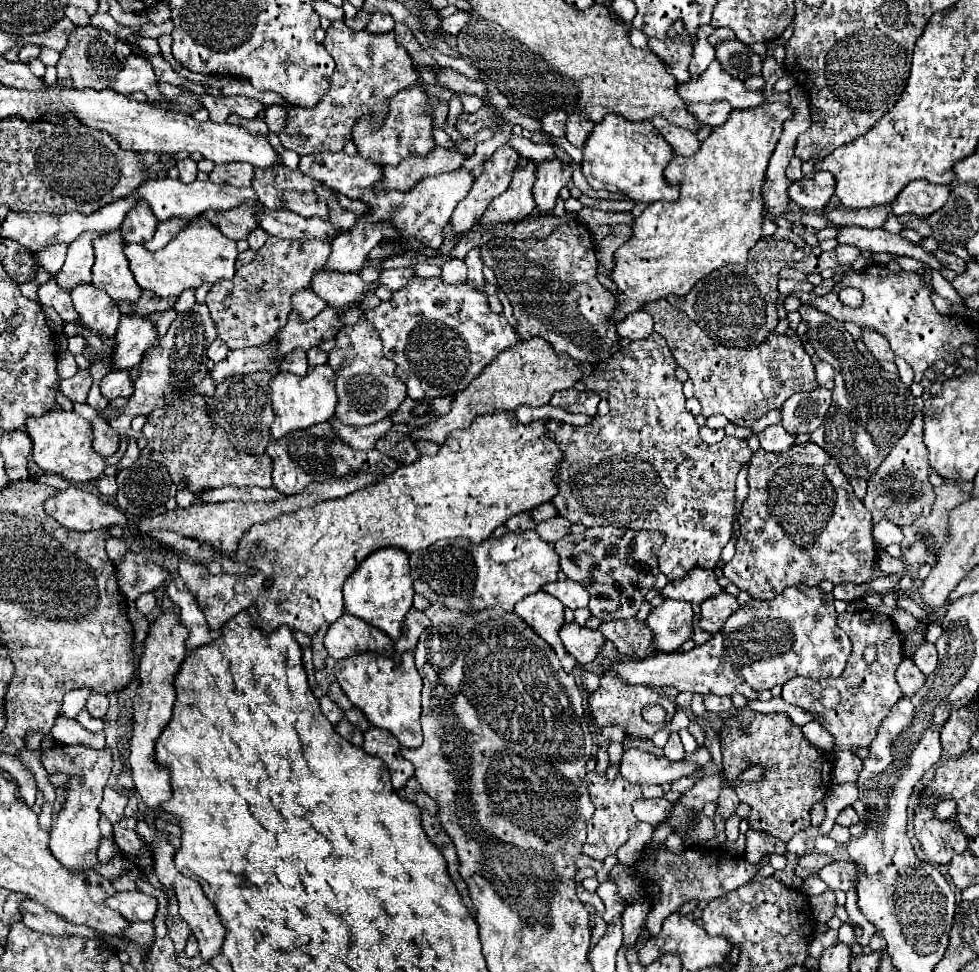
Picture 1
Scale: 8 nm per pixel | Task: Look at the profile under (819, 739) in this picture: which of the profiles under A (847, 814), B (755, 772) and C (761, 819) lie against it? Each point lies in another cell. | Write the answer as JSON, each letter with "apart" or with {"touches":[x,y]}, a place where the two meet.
{"A":"apart","B":"apart","C":{"touches":[811,744]}}

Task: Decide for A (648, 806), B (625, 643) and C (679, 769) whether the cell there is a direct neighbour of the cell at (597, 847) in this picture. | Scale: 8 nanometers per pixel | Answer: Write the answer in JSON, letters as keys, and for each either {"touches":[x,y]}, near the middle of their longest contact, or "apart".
{"A":{"touches":[633,811]},"B":"apart","C":{"touches":[627,779]}}

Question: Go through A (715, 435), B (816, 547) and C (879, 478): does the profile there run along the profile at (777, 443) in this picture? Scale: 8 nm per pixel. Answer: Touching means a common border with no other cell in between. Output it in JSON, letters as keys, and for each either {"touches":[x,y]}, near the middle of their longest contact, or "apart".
{"A":"apart","B":{"touches":[776,451]},"C":"apart"}

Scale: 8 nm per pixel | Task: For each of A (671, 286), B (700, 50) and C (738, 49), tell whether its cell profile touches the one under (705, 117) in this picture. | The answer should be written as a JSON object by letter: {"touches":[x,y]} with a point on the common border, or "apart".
{"A":{"touches":[724,122]},"B":"apart","C":"apart"}

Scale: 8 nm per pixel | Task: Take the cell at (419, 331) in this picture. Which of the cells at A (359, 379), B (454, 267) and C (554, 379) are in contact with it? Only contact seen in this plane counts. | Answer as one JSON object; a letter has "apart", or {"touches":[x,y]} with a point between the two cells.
{"A":{"touches":[385,355]},"B":{"touches":[451,283]},"C":{"touches":[485,366]}}

